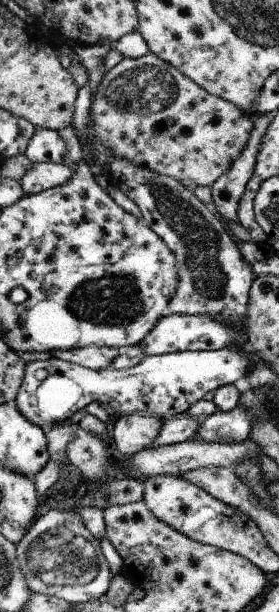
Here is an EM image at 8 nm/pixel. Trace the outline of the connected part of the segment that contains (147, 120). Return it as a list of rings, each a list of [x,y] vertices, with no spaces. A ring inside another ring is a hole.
[[[150,52],[139,58],[122,58],[118,65],[106,72],[98,85],[98,91],[92,94],[91,101],[87,139],[83,141],[78,136],[86,165],[92,162],[106,169],[113,159],[130,160],[130,163],[138,167],[147,167],[158,175],[180,181],[193,192],[200,186],[211,187],[230,169],[233,161],[240,157],[242,149],[246,147],[254,127],[253,118],[249,114],[245,114],[233,103],[208,93],[172,64]]]

